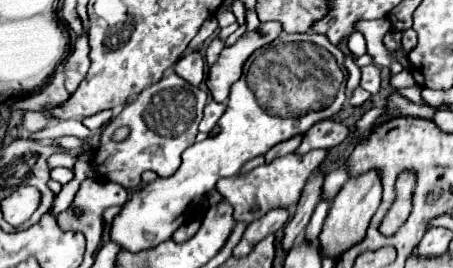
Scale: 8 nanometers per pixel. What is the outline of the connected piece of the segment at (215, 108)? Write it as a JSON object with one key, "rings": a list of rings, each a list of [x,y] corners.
{"rings":[[[214,100],[208,102],[206,108],[204,108],[204,118],[202,118],[202,122],[200,122],[200,132],[208,134],[208,132],[216,126],[216,122],[218,122],[220,116],[224,114],[224,110],[226,110],[226,104],[214,102]]]}

